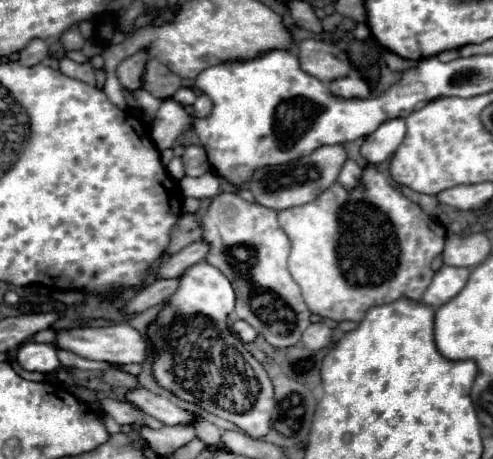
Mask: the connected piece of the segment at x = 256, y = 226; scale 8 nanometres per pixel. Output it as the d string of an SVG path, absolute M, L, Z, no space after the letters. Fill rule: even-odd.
M218 193L206 209L202 217L202 241L210 247L206 253L206 261L220 269L234 287L236 293L236 315L238 319L250 323L270 345L274 347L292 347L300 341L304 329L310 325L310 311L300 295L298 283L288 273L288 255L290 241L282 227L278 225L276 211L262 207L258 203L248 203L236 193Z

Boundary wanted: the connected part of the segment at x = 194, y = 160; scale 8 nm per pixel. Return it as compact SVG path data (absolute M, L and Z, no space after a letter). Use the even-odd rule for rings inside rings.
M186 145L182 163L184 163L186 175L190 175L190 177L200 177L212 169L208 163L208 157L206 157L206 149L202 145Z

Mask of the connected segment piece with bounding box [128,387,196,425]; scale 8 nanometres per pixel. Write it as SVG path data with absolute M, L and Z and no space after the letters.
M142 387L134 389L132 393L128 393L128 401L136 403L144 413L152 415L164 425L196 425L194 411L182 405L176 405L162 395L150 393L148 389L142 389Z

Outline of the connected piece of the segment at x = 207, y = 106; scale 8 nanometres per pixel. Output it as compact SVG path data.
M202 93L202 95L196 99L196 103L194 103L194 115L196 115L198 119L202 119L202 117L208 117L210 111L212 111L212 99Z

